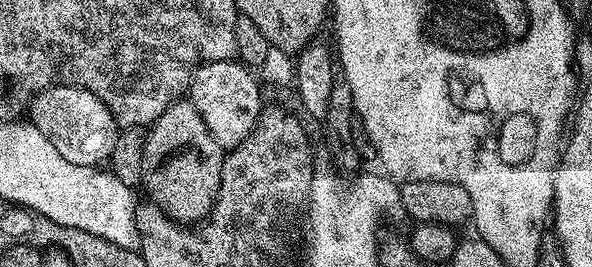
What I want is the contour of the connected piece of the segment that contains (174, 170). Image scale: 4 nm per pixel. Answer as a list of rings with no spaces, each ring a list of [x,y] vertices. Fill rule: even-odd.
[[[180,99],[174,101],[169,107],[165,107],[165,111],[161,111],[161,115],[155,120],[145,133],[145,155],[141,155],[141,185],[147,188],[147,193],[154,204],[164,209],[168,216],[180,219],[189,223],[198,222],[207,216],[213,203],[217,197],[217,191],[221,185],[221,167],[223,166],[223,158],[225,156],[224,149],[217,143],[217,139],[213,139],[213,135],[209,135],[209,127],[205,127],[205,119],[201,119],[201,115],[197,111],[197,107],[193,107],[193,103],[189,99]]]

